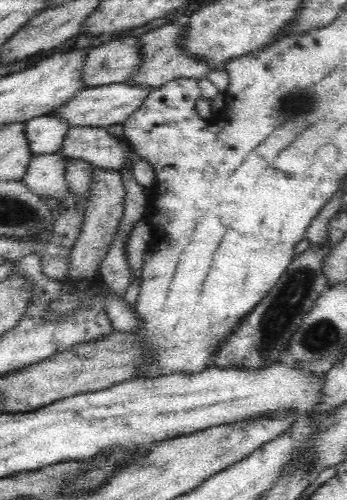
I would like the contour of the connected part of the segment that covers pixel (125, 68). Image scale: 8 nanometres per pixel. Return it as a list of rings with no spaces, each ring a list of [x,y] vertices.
[[[124,36],[107,42],[88,53],[80,70],[80,81],[84,88],[121,83],[134,74],[142,59],[138,37]]]

